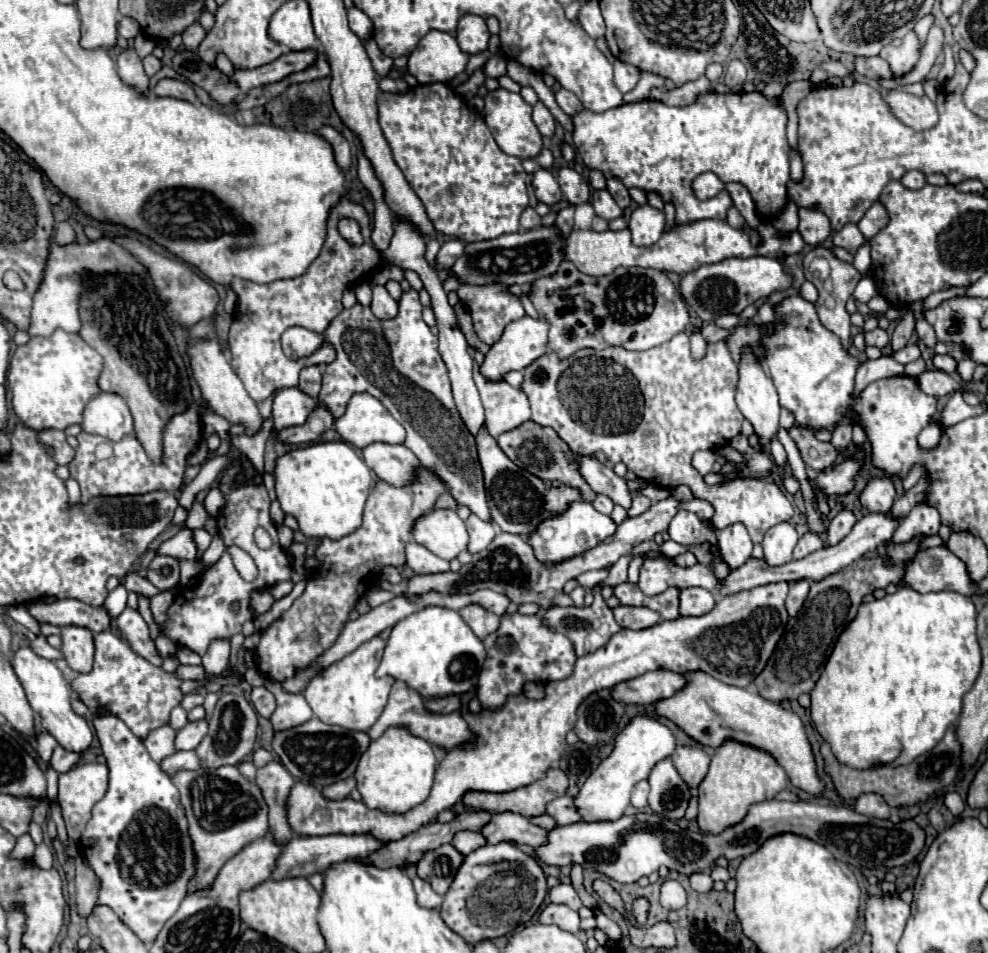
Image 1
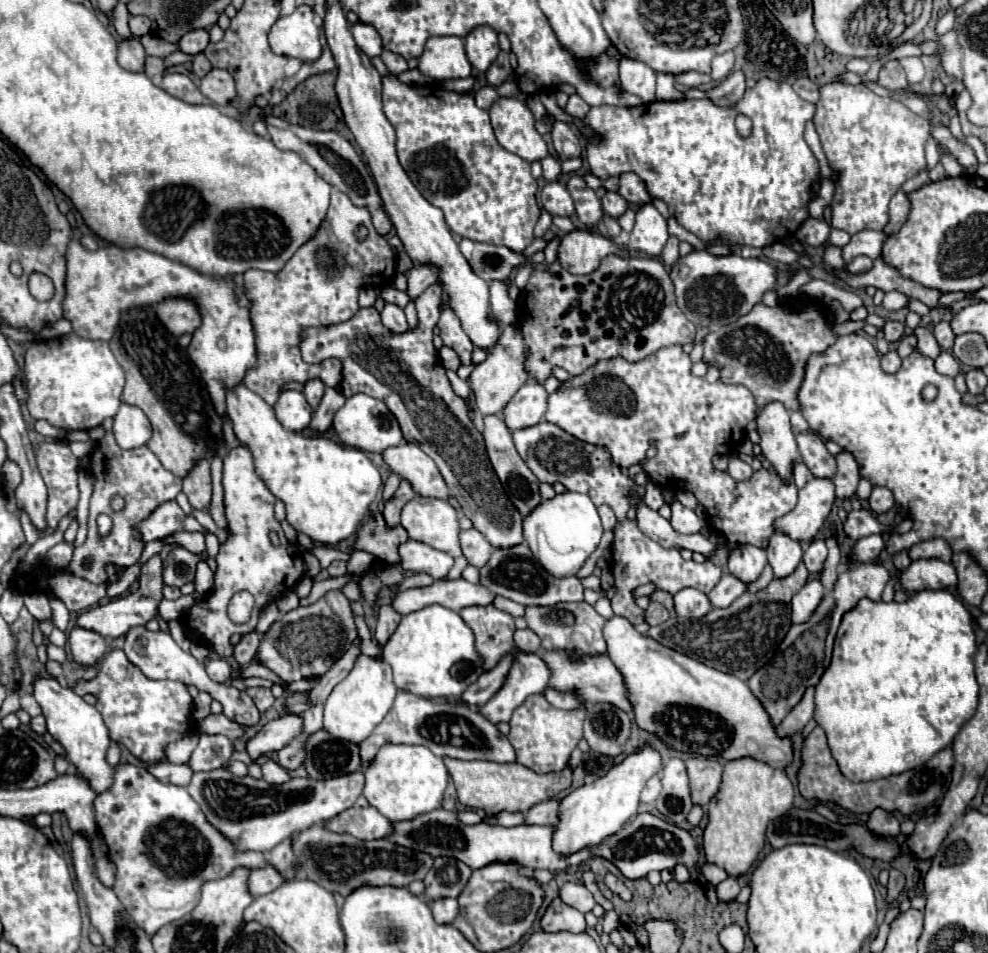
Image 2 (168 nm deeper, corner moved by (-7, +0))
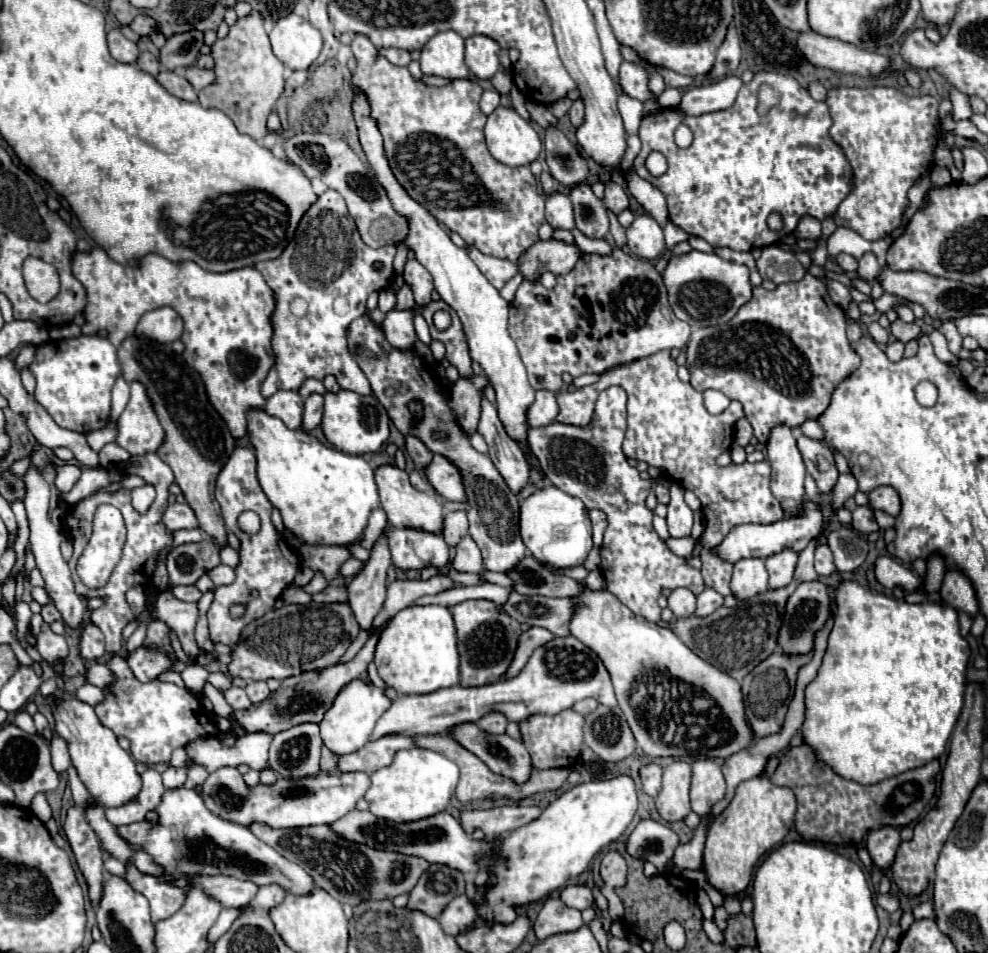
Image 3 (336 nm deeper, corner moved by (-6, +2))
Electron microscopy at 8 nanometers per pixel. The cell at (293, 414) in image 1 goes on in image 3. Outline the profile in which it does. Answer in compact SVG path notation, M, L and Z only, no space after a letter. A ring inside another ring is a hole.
M278 390L274 396L268 398L266 404L266 414L280 418L286 428L296 430L302 424L302 410L304 410L304 400L300 398L298 392L290 390Z

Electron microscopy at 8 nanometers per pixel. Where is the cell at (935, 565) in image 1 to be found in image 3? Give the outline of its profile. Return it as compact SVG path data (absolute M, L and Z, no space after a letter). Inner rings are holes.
M880 556L874 562L874 574L876 574L876 580L884 588L900 586L908 592L914 592L918 588L918 584L922 582L922 578L918 578L912 570L908 570L904 564L892 560L890 556Z

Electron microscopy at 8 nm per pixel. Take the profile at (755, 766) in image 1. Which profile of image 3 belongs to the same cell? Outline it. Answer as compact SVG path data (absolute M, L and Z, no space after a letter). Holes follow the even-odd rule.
M756 776L756 778L740 782L736 788L736 796L728 804L728 808L720 816L716 816L716 820L710 824L708 834L706 834L702 864L704 864L704 872L706 872L708 882L724 896L734 896L734 894L744 892L752 880L752 870L754 870L756 862L760 860L760 856L766 854L768 850L772 850L776 844L780 844L782 838L790 832L792 822L794 822L794 814L796 814L796 798L790 788L774 786L764 776Z

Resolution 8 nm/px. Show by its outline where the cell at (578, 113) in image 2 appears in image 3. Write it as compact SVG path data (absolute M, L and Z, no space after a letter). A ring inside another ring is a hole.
M576 100L572 104L572 108L568 110L568 116L570 116L570 122L572 122L574 128L578 128L584 122L584 104L582 104L582 100Z

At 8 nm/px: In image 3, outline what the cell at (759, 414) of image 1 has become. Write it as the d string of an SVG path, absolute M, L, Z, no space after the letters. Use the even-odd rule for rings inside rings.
M776 426L768 440L768 462L772 466L772 494L780 502L784 516L798 516L804 506L804 478L806 478L806 466L802 462L800 450L796 448L796 438L786 426Z

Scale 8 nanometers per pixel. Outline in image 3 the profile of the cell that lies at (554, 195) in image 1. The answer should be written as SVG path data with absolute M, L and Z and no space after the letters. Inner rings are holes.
M554 192L546 198L546 220L552 228L574 230L574 216L572 216L572 202L566 194Z

